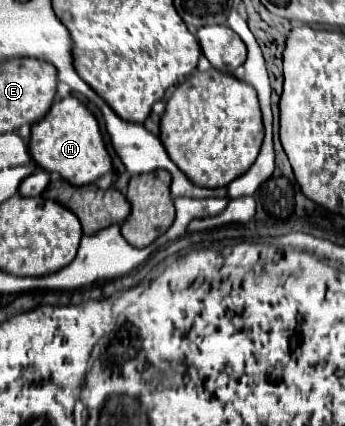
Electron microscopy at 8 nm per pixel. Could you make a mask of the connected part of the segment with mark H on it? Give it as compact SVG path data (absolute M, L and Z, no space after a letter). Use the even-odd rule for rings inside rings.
M75 96L55 102L47 116L31 128L29 152L43 170L59 172L75 186L87 186L113 170L113 162L95 116Z

